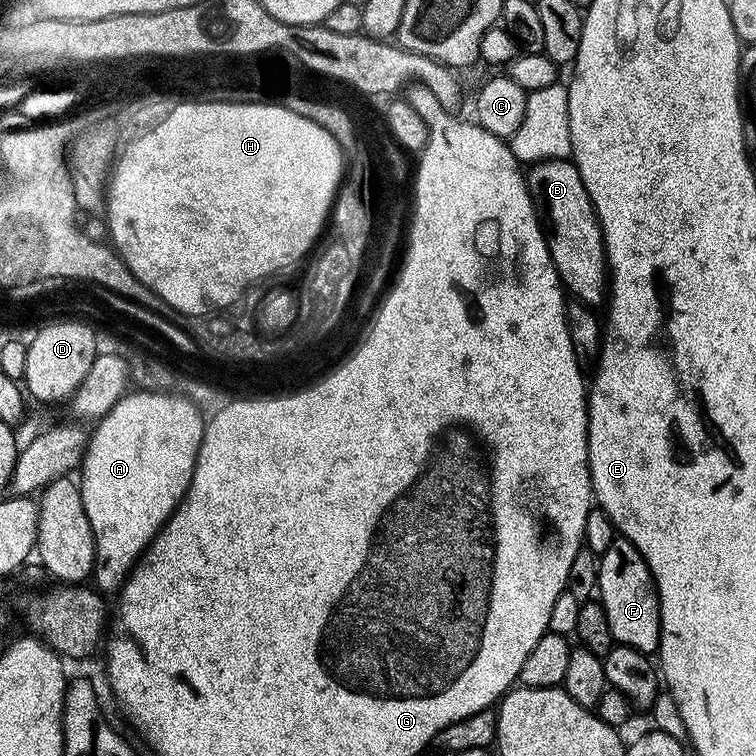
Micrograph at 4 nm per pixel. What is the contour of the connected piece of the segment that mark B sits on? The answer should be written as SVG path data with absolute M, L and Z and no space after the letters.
M571 159L539 160L527 169L526 179L536 214L544 227L544 236L548 239L550 258L554 262L556 272L560 275L561 285L573 301L586 304L596 310L605 303L610 287L608 256L604 253L604 235L596 217L594 206L590 202L590 194L586 194L586 186L582 186L582 174Z

